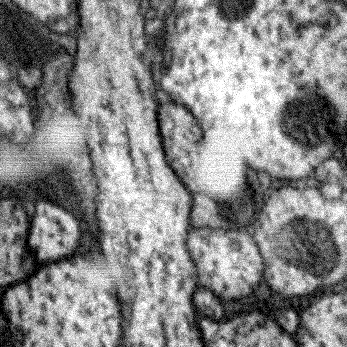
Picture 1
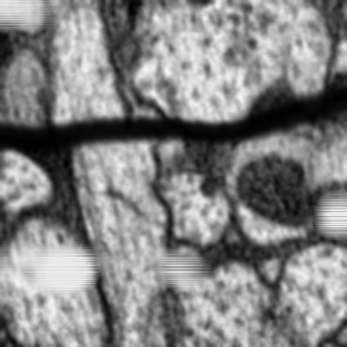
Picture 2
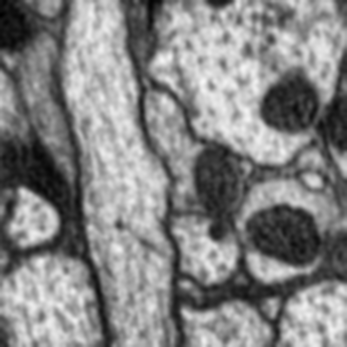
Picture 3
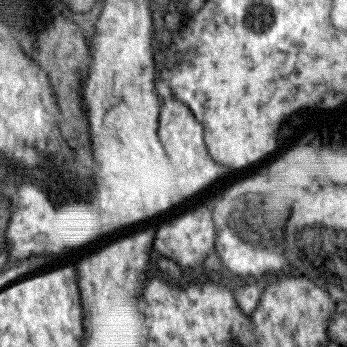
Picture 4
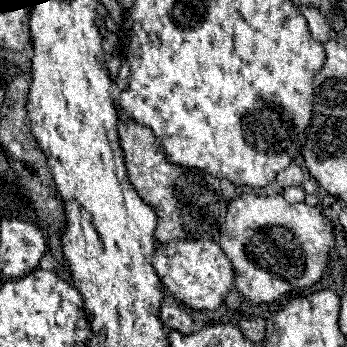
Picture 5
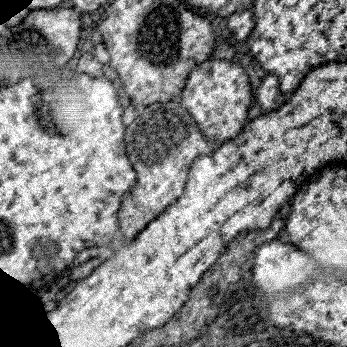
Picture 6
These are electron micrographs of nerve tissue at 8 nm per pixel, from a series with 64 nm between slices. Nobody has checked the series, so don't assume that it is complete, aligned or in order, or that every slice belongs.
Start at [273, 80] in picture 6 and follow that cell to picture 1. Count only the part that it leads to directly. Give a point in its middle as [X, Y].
[206, 302]

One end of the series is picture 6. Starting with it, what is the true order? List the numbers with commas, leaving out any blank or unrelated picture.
6, 5, 1, 3, 2, 4

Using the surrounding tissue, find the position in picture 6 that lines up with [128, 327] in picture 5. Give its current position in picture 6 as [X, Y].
[299, 132]

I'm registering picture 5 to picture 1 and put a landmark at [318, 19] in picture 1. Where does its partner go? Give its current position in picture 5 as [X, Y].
[272, 24]

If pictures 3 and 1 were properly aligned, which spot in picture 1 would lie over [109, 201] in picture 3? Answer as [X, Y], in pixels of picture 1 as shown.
[127, 215]

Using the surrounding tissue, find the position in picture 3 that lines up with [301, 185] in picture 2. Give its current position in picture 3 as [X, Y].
[310, 229]

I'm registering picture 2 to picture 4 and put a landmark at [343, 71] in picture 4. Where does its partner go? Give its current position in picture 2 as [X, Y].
[295, 35]

